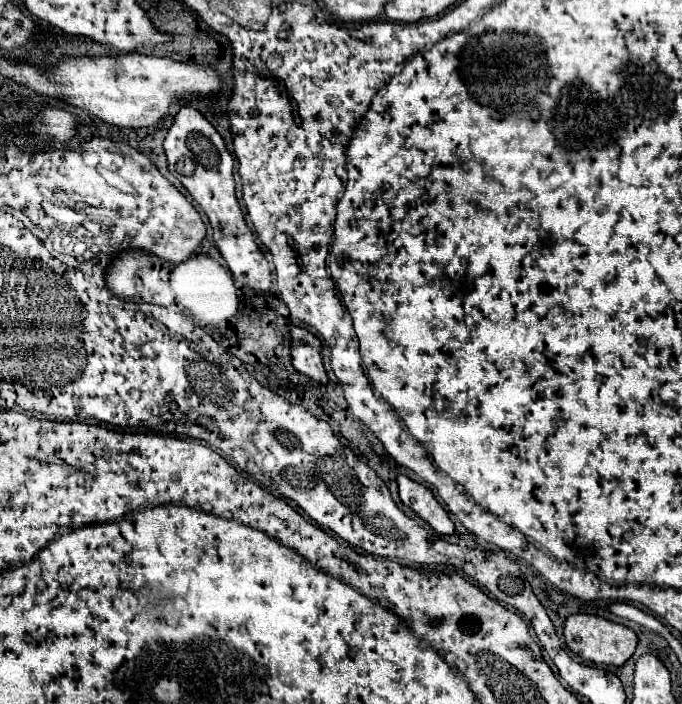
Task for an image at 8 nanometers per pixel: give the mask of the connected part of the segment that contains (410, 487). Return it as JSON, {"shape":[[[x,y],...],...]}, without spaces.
{"shape":[[[400,474],[396,478],[398,482],[398,492],[400,492],[400,500],[410,506],[424,522],[428,522],[438,534],[450,536],[454,534],[454,522],[450,520],[450,516],[446,514],[446,510],[436,502],[434,494],[424,486],[418,484],[414,480],[410,480],[408,476]]]}

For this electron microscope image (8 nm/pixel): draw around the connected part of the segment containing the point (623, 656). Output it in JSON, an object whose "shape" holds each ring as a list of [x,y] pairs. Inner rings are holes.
{"shape":[[[590,614],[568,616],[564,626],[564,638],[566,638],[566,646],[580,658],[594,664],[608,664],[608,666],[622,666],[624,662],[628,662],[638,644],[634,630],[630,630],[628,626],[614,624],[610,620],[604,620],[600,616],[590,616]]]}

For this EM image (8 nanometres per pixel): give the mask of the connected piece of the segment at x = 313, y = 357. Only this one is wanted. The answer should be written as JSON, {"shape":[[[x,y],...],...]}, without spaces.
{"shape":[[[290,326],[290,356],[292,356],[292,366],[310,376],[312,380],[320,382],[320,384],[326,384],[328,382],[328,376],[326,376],[326,370],[324,370],[324,364],[322,364],[322,356],[320,356],[320,340],[304,330],[304,328],[298,328],[298,326]]]}

